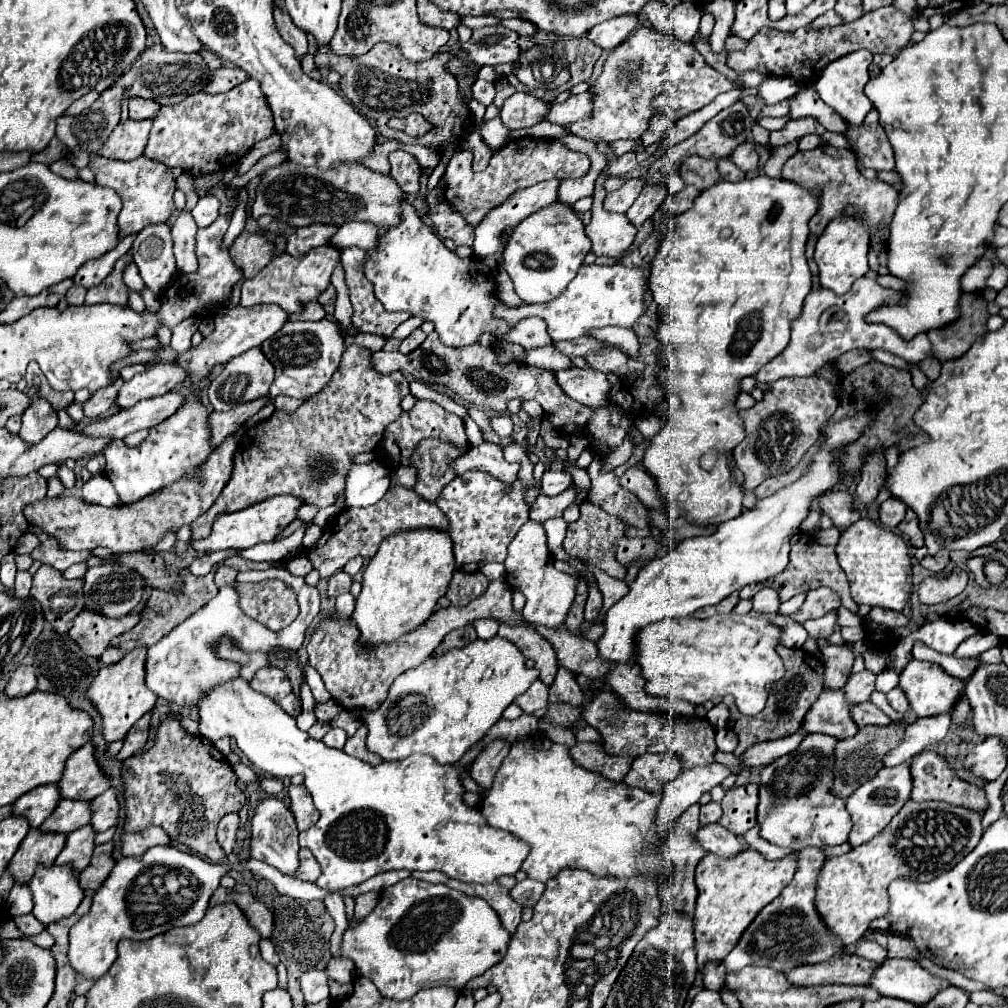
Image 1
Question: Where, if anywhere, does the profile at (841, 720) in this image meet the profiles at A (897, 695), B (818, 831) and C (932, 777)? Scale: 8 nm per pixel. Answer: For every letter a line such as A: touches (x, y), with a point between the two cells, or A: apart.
A: apart
B: touches (826, 734)
C: apart

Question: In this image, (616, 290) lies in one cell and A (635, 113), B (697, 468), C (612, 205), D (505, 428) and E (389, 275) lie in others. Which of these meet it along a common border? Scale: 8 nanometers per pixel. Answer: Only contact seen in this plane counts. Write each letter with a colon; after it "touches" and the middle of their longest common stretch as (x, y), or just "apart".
A: apart
B: touches (648, 277)
C: apart
D: apart
E: touches (498, 317)

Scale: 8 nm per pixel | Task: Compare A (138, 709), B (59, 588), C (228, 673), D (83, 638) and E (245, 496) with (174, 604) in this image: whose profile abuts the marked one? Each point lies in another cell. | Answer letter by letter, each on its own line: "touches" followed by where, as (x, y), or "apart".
A: touches (136, 647)
B: apart
C: touches (185, 620)
D: touches (127, 631)
E: apart

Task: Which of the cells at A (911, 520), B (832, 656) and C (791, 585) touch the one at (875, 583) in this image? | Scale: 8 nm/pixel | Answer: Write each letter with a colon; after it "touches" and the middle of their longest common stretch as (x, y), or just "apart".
A: touches (905, 538)
B: apart
C: touches (845, 577)

